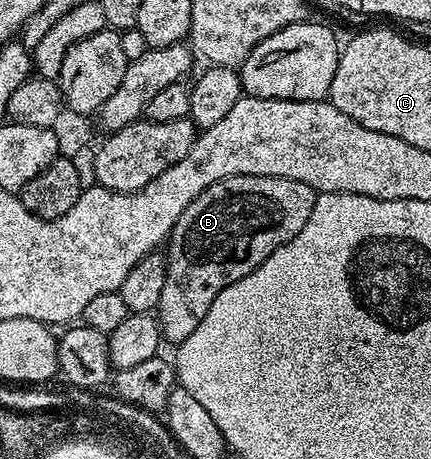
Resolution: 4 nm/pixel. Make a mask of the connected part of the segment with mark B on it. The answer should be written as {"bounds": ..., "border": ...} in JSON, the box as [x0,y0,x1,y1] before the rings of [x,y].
{"bounds":[157,176,317,343],"border":[[[229,176],[217,184],[209,184],[185,212],[177,220],[171,230],[171,237],[165,243],[167,271],[165,286],[161,288],[161,300],[157,307],[159,329],[163,331],[164,339],[169,343],[183,342],[196,330],[197,324],[205,320],[205,312],[209,312],[209,304],[217,300],[217,296],[225,288],[237,284],[249,272],[253,272],[277,248],[289,244],[301,228],[305,228],[305,220],[309,220],[309,212],[313,212],[313,204],[317,191],[309,184],[274,178],[273,176]]]}

